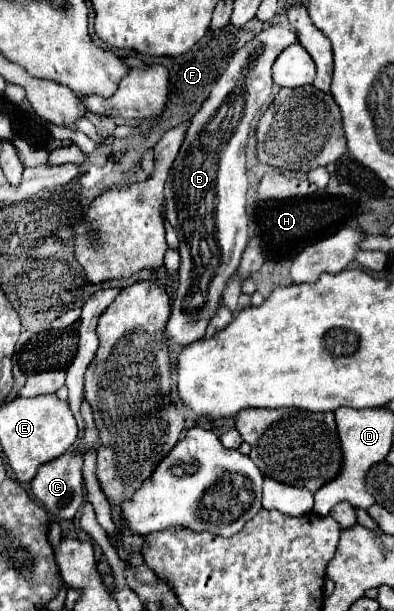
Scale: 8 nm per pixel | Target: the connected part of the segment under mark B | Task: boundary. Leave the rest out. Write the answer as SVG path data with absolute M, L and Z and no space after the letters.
M273 25L241 47L215 83L211 95L191 119L179 155L165 183L167 219L179 237L179 289L173 299L165 337L177 345L203 339L215 315L225 281L237 271L241 253L249 241L249 217L245 213L247 173L245 145L251 119L271 95L271 65L279 53L297 41L293 29Z

